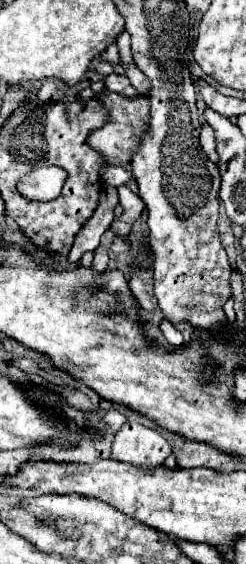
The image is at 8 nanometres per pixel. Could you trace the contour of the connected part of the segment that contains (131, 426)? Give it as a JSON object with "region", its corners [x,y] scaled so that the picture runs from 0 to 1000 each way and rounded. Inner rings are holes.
{"region":[[[512,746],[496,761],[472,768],[455,789],[463,814],[577,828],[659,824],[691,803],[691,785],[642,764],[585,757],[553,746]]]}

